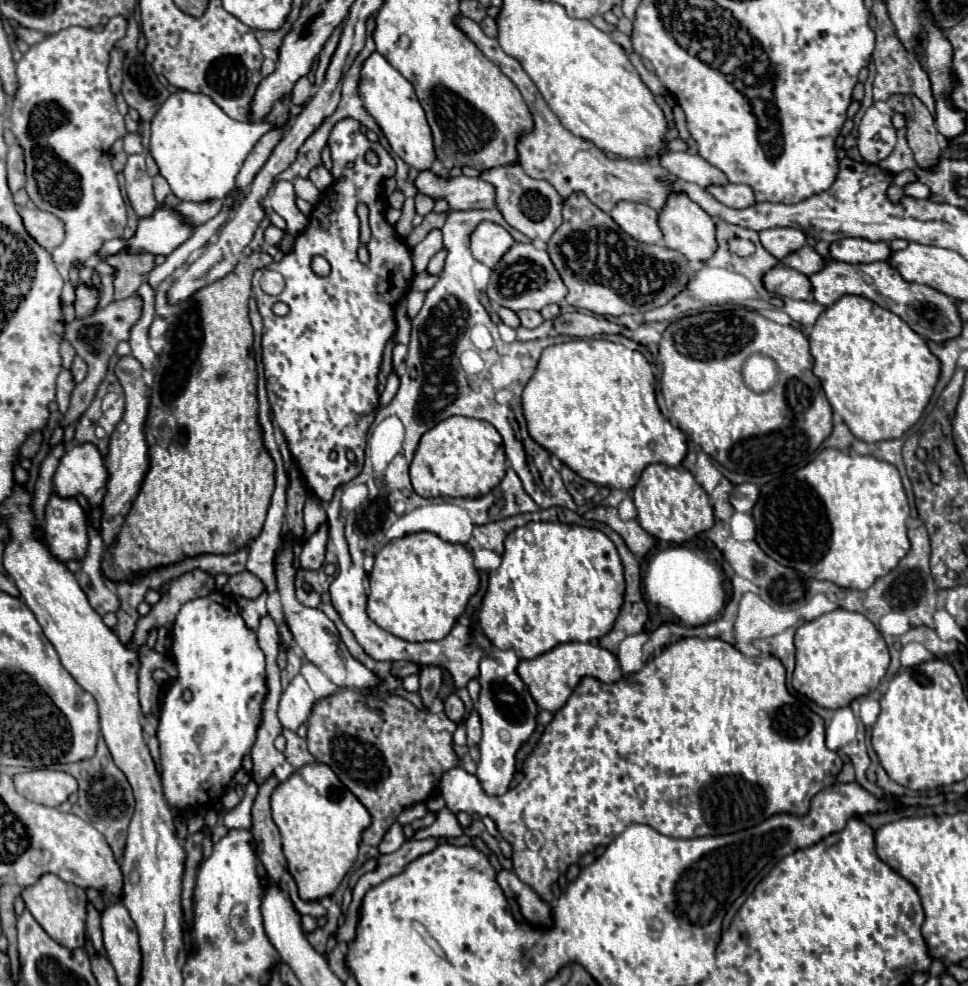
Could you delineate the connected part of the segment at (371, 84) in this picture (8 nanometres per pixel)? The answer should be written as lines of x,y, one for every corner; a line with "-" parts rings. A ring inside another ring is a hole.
371,53
359,73
359,85
357,91
363,99
363,107
367,113
377,121
381,127
383,135
387,137
391,149
411,167
419,169
429,169
435,161
435,151
433,151
433,141
431,141
431,129
427,125
425,113
415,97
415,89
411,83
397,71
393,69
385,57
379,53

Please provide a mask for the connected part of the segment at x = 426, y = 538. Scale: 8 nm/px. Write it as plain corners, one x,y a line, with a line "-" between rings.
421,531
395,539
377,551
369,583
367,615
381,629
405,641
437,641
467,609
469,599
479,589
479,573
465,545
447,543
435,533

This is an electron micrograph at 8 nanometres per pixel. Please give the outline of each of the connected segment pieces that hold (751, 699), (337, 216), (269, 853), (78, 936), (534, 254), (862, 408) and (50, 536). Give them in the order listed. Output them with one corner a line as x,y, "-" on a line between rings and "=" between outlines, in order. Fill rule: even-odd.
687,637
665,647
659,655
649,659
639,673
633,673
631,677
623,677
615,683
601,683
593,677
585,677
579,683
579,687
571,693
563,709
559,709
553,721
545,727
537,749
527,757
525,779
517,787
513,787
511,791
499,797
489,797
487,793
481,793
483,797
487,797
487,805
473,805
473,813
489,815
495,821
503,839
507,839
513,847
513,869
517,877
523,883
527,883
533,891
537,891
543,897
543,901
551,901
553,899
551,885
557,881
561,873
567,871
571,863
577,863
577,859
583,853
595,851
599,845
609,845
631,823
651,825
655,831
669,837
705,837
705,835
737,833
741,829
755,827
779,813
807,815
811,807
811,799
825,787
833,785
841,769
843,769
841,755
837,751
827,749
825,745
825,721
807,703
803,703
801,699
789,693
785,683
785,667
777,657
773,655
747,657
731,643
725,643
723,639
-
533,829
541,831
545,839
539,851
531,851
523,839
523,835
=
343,119
331,131
331,159
333,159
333,185
323,193
321,201
315,205
311,213
311,221
303,233
297,235
293,253
285,255
279,263
271,263
267,269
279,271
285,277
285,289
277,297
265,295
259,287
261,271
253,277
253,293
257,297
259,311
263,315
265,333
263,333
263,363
267,377
267,395
273,411
273,419
277,421
281,433
285,435
293,459
299,463
307,487
323,501
329,503
335,489
343,483
349,483
361,473
363,453
365,453
365,435
369,425
375,419
377,409
377,373
383,359
383,349
387,339
395,331
395,305
405,295
413,279
413,263
409,247
395,235
395,229
385,221
385,197
381,189
381,181
395,175
395,161
391,155
379,145
371,143
363,133
359,133
359,123
355,119
-
375,151
379,157
379,165
369,165
365,161
365,153
-
365,203
369,207
369,225
371,239
367,243
369,263
363,265
357,259
359,249
359,217
357,205
-
315,255
325,257
331,263
331,273
327,277
319,277
311,269
311,259
-
283,301
289,305
289,315
277,317
271,307
=
275,775
267,777
267,781
263,781
259,785
251,815
253,815
253,827
251,833
255,837
257,849
259,849
259,859
267,869
267,875
273,881
279,881
281,873
285,871
285,855
281,851
281,837
279,837
279,829
271,817
271,793
275,791
275,787
279,785
279,779
=
45,873
35,885
25,887
21,891
21,897
23,897
27,911
45,929
45,933
49,937
53,937
55,941
59,941
59,945
69,947
69,949
83,947
83,941
85,941
85,891
65,883
63,879
59,879
53,873
-
69,891
75,891
77,901
73,901
69,897
=
513,243
511,249
495,265
485,293
495,307
507,307
517,313
523,309
541,311
545,305
559,303
565,299
567,289
561,277
555,273
555,267
551,265
547,251
535,249
531,243
=
845,295
829,305
813,325
809,343
815,359
813,373
819,377
833,411
843,417
855,437
867,443
897,439
909,427
913,427
923,415
939,379
941,365
939,359
929,351
927,341
901,317
859,295
=
55,493
45,507
45,539
55,557
63,563
83,559
87,553
87,517
75,499
61,499

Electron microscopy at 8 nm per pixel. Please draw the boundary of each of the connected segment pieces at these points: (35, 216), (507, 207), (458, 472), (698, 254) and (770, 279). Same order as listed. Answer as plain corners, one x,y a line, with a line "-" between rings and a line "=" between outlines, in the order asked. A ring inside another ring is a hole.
19,207
19,215
23,219
23,225
27,233
47,251
63,243
63,223
51,215
43,213
41,209
31,207
=
507,163
507,165
497,165
491,169
481,171
479,179
491,183
495,187
495,203
497,209
501,211
503,219
527,235
529,239
541,239
547,241
551,233
561,225
561,197
555,193
555,189
547,181
537,181
527,177
523,169
517,163
=
449,417
421,437
409,473
415,493
421,497
481,497
505,477
501,435
487,421
=
671,191
663,209
659,211
659,227
663,233
663,245
683,253
689,261
705,261
715,251
715,221
689,199
685,191
=
777,265
769,269
763,275
763,285
769,293
779,297
791,297
791,299
809,299
811,295
811,283
809,279
785,265

